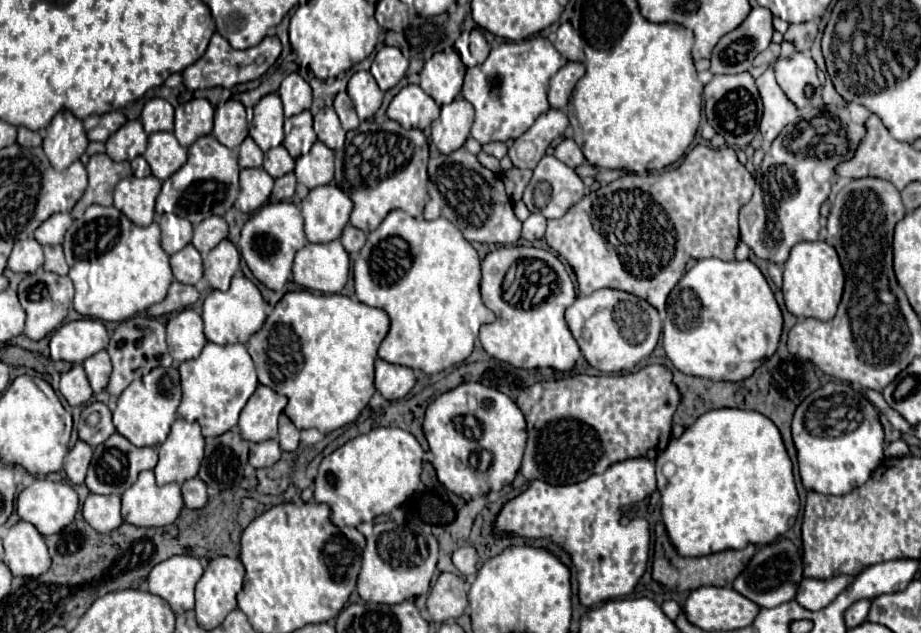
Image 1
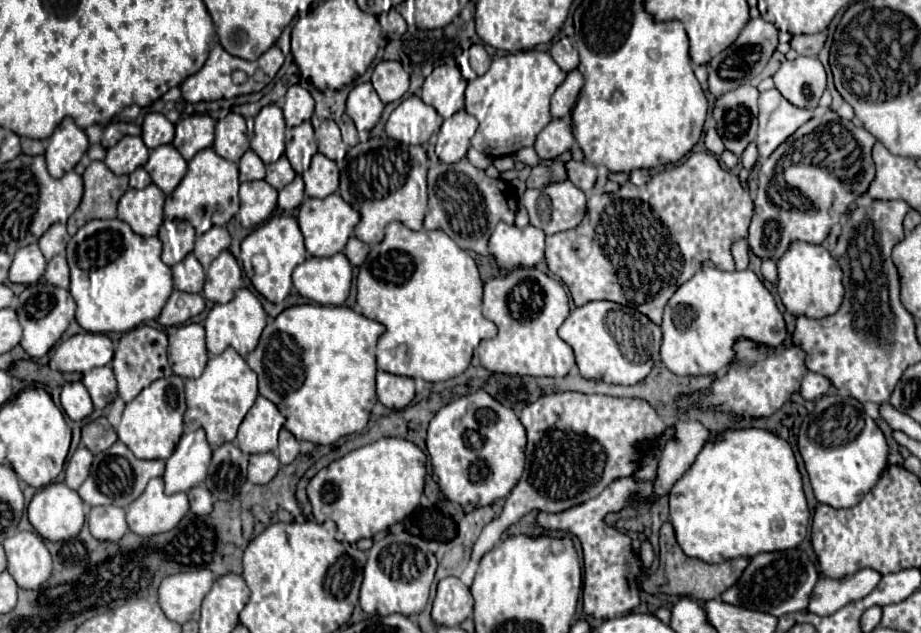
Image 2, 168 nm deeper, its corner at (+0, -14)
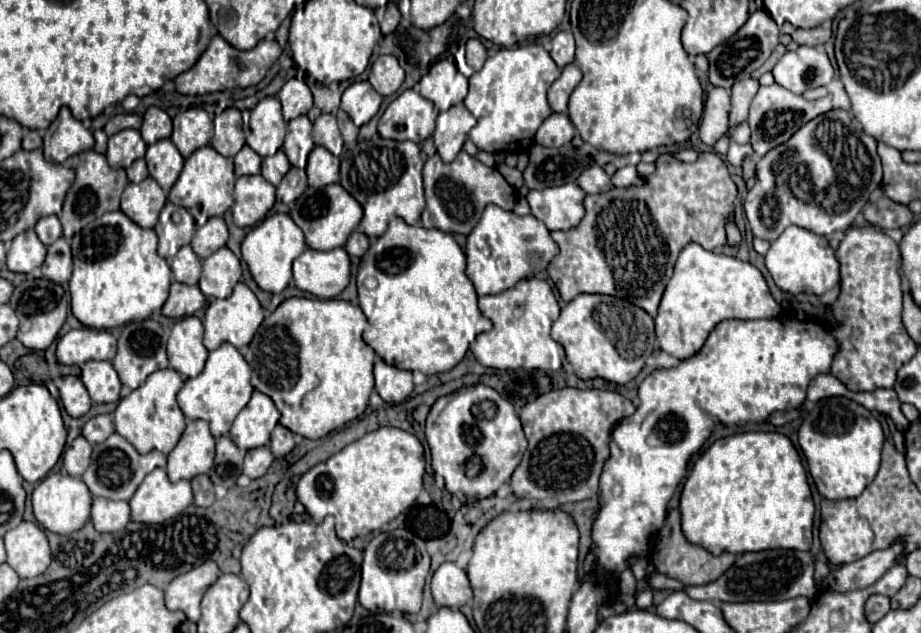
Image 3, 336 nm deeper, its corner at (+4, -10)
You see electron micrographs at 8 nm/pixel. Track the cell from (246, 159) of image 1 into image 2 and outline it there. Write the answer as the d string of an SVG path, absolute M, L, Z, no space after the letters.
M249 149L241 161L239 161L239 179L241 181L253 181L265 177L265 163Z

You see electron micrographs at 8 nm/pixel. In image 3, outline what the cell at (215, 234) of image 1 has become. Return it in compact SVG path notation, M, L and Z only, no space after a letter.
M213 217L213 219L209 219L209 223L205 223L203 227L199 227L195 231L191 247L197 253L197 257L203 261L213 251L221 249L225 243L227 243L227 225L225 225L223 217Z

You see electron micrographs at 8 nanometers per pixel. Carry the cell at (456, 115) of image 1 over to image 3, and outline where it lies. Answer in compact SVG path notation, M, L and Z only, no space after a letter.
M463 103L457 107L451 107L445 113L439 113L433 141L437 147L437 153L445 163L451 163L457 153L463 149L463 143L467 139L467 133L477 123L477 119L467 111Z

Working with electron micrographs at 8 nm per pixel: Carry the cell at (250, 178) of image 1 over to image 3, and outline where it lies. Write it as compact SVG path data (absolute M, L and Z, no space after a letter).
M261 175L239 177L233 193L233 219L239 227L253 227L263 221L275 203L275 187Z

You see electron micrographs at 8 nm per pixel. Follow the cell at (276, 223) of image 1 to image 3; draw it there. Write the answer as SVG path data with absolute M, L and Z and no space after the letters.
M275 213L275 215L269 215L267 219L263 219L259 225L255 225L245 235L241 251L243 251L243 259L247 261L257 285L267 293L281 293L293 277L293 273L291 273L293 261L301 255L301 251L305 251L305 247L307 245L305 245L303 231L293 223L293 219L289 215Z

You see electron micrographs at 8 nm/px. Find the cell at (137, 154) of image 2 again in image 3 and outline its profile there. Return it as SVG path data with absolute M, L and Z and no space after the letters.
M123 129L109 137L105 157L113 169L127 169L135 159L145 155L145 149L147 145L137 129Z

